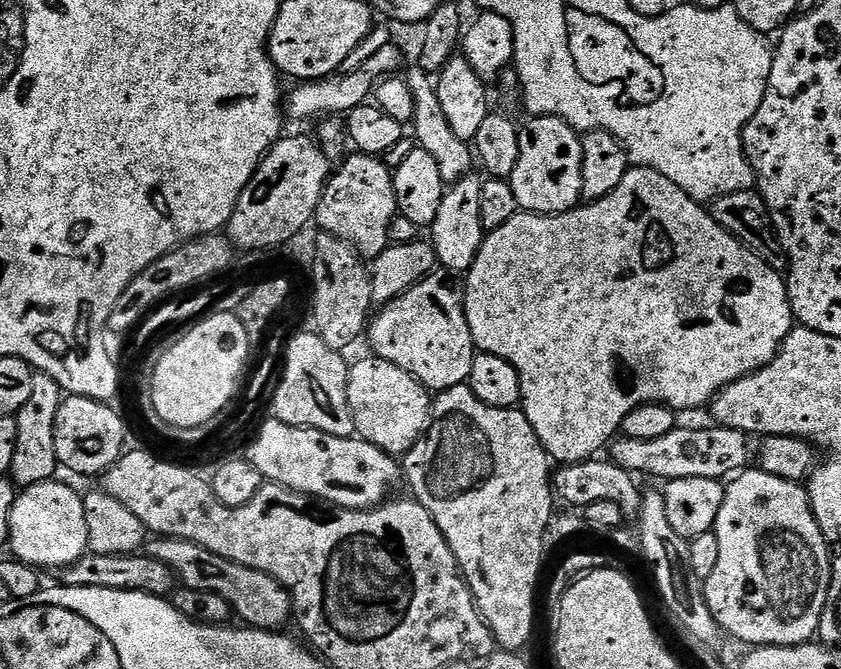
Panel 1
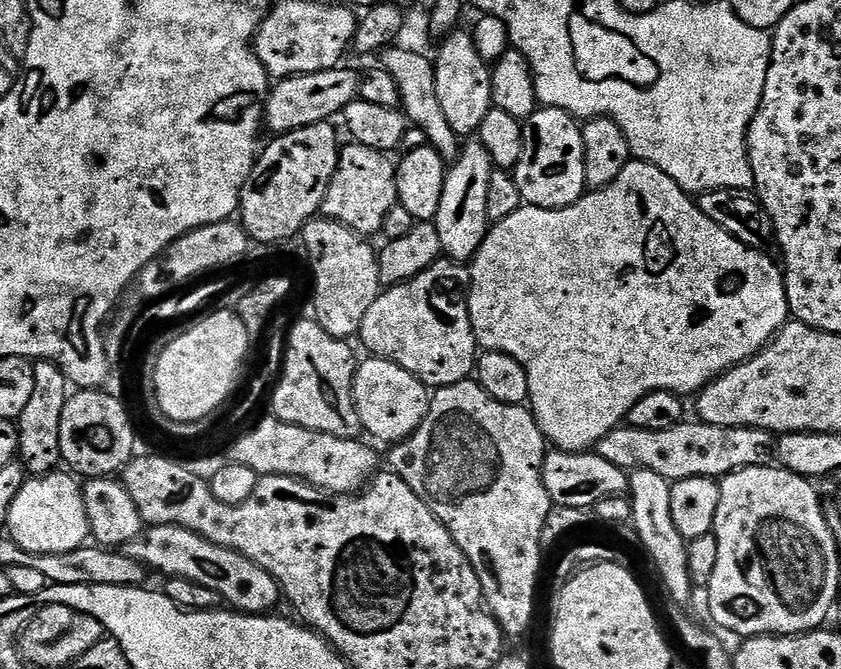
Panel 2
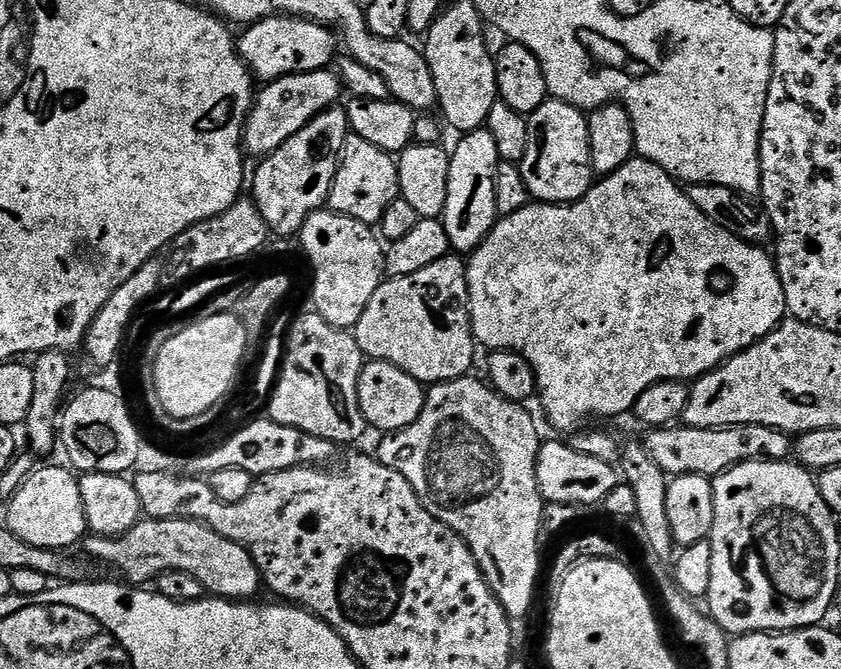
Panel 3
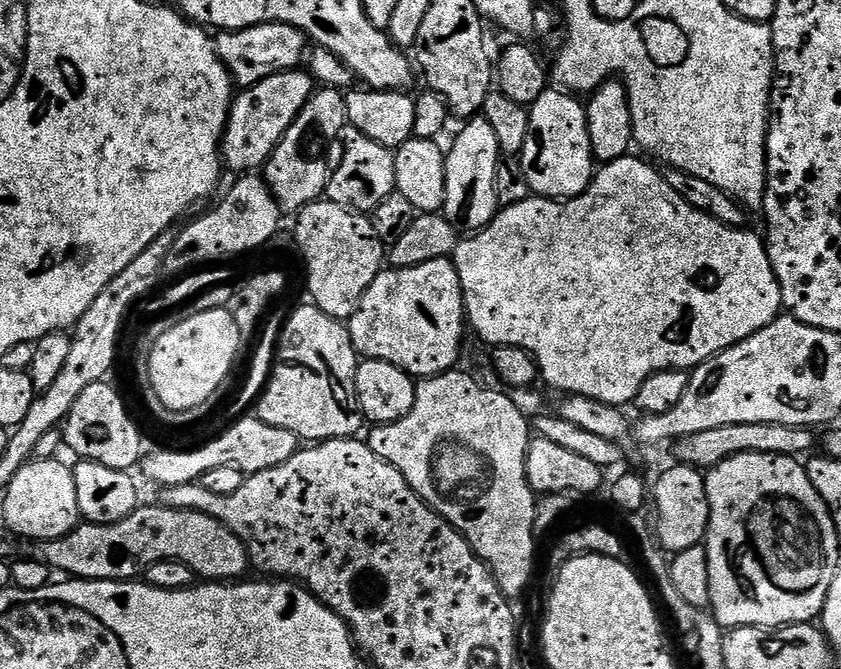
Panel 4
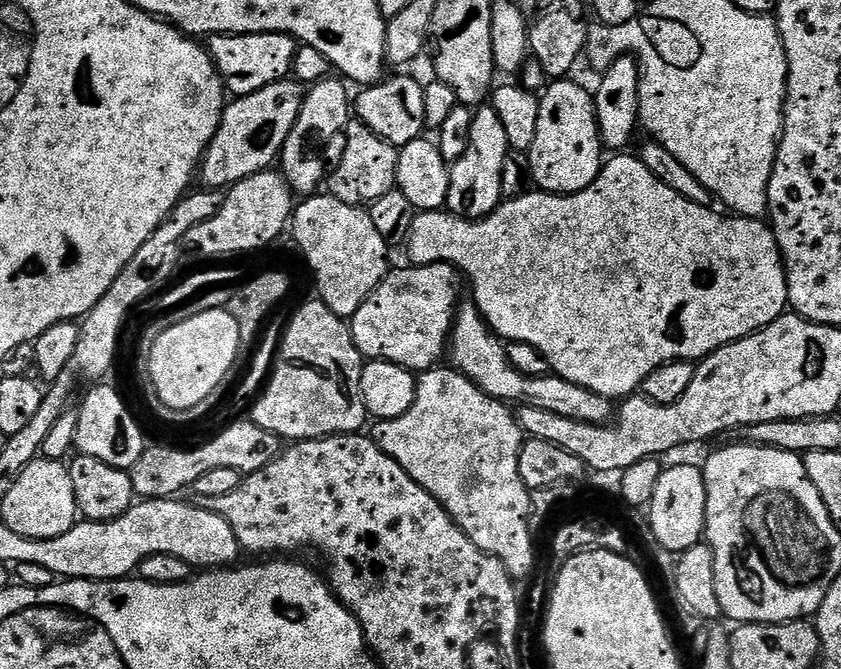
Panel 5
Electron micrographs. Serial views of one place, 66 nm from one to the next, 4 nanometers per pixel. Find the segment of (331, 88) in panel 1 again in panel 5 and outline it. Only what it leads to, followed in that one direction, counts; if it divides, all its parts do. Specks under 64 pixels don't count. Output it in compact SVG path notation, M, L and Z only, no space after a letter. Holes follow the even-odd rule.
M285 78L249 96L235 97L225 107L218 130L200 161L198 176L201 181L204 179L203 187L227 190L254 174L269 171L277 163L278 150L298 122L305 93L305 85Z

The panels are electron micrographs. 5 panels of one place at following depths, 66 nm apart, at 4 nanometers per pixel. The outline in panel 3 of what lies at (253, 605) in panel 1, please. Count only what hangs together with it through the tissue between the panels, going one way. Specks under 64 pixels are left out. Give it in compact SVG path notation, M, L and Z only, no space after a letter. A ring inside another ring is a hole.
M141 518L134 527L126 530L120 536L89 535L83 541L85 548L100 564L109 564L116 572L121 572L123 579L132 586L144 586L155 581L156 577L170 570L182 570L191 574L206 586L206 590L213 597L222 600L239 600L248 602L259 588L262 588L262 577L254 558L238 542L230 542L230 538L222 538L222 534L214 534L210 526L197 520L183 520L182 518L154 518L153 520Z

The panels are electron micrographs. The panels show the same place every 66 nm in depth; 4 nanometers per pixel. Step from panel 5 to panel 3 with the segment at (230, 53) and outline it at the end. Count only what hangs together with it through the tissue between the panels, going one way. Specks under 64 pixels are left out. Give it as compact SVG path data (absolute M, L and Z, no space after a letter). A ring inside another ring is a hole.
M268 16L245 27L243 32L244 37L238 40L239 54L249 72L260 82L280 80L283 76L299 72L319 72L327 69L338 56L337 33L323 24L302 20L299 16Z

